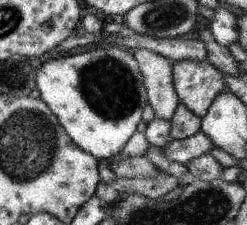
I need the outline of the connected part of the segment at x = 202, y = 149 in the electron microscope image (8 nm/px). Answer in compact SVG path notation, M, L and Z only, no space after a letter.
M201 129L188 139L168 142L168 146L162 148L162 154L164 154L168 160L175 160L182 164L187 163L189 160L194 160L194 158L208 155L208 152L216 149L216 146L210 142L210 138L208 138L206 134L202 134L202 131Z

